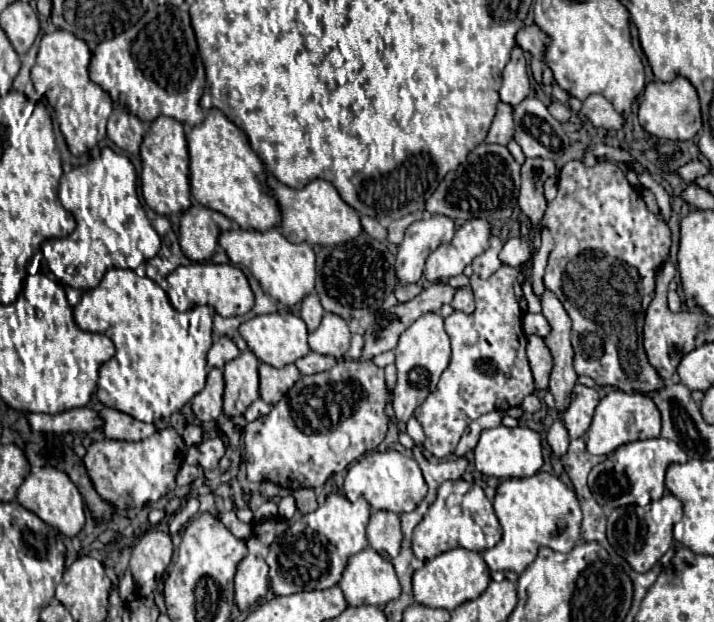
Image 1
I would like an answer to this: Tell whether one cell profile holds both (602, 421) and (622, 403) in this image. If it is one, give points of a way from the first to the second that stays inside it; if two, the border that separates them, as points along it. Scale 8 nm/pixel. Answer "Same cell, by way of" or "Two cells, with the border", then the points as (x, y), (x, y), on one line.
Same cell, by way of (604, 428)

